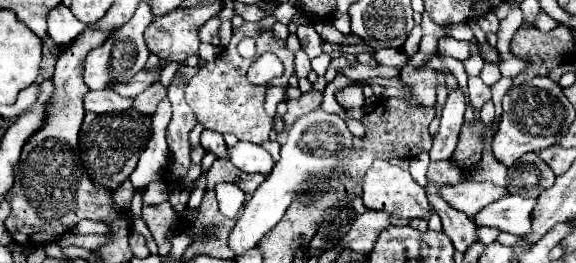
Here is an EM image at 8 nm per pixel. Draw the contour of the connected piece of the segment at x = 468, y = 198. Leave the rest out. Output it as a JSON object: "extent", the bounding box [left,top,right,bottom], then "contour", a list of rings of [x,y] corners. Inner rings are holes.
{"extent":[441,180,507,216],"contour":[[[465,180],[457,186],[443,186],[441,188],[443,198],[453,206],[459,208],[461,212],[467,212],[467,216],[475,216],[475,212],[483,210],[487,204],[501,200],[507,196],[507,188],[493,184],[493,182],[471,182]]]}

